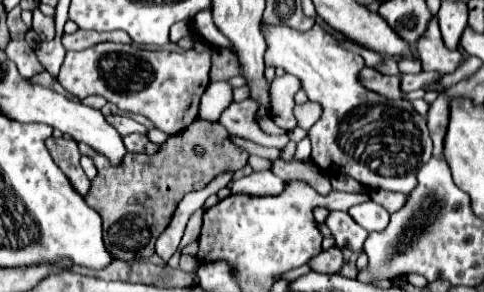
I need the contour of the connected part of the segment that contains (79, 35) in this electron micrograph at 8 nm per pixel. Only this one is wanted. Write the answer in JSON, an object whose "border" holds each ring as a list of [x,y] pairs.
{"border":[[[77,30],[73,34],[65,34],[61,36],[61,42],[65,46],[65,50],[85,50],[91,48],[99,42],[123,42],[123,44],[131,44],[131,38],[127,34],[123,34],[121,30],[115,32],[87,32],[87,30]]]}

